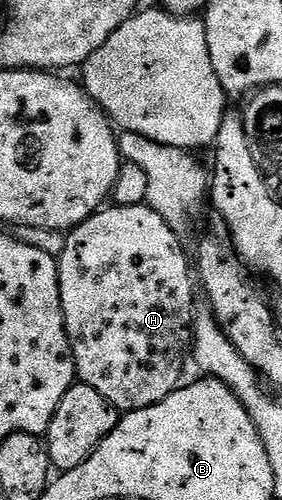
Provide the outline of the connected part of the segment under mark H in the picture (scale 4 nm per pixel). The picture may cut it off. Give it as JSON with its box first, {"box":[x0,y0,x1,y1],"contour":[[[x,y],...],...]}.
{"box":[58,203,198,414],"contour":[[[147,203],[105,207],[71,229],[67,237],[66,250],[58,257],[60,297],[79,383],[94,386],[121,414],[162,402],[181,387],[184,359],[189,359],[194,343],[198,297],[192,289],[194,268],[188,265],[181,237]]]}

